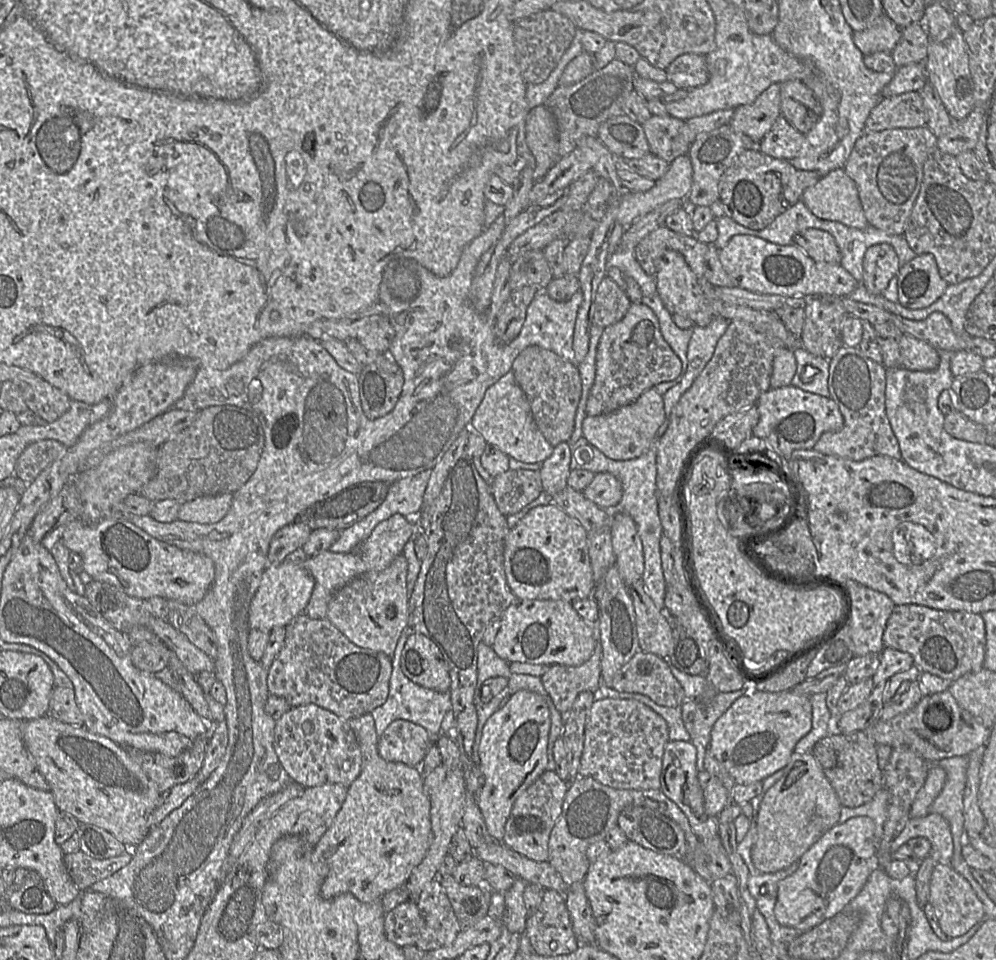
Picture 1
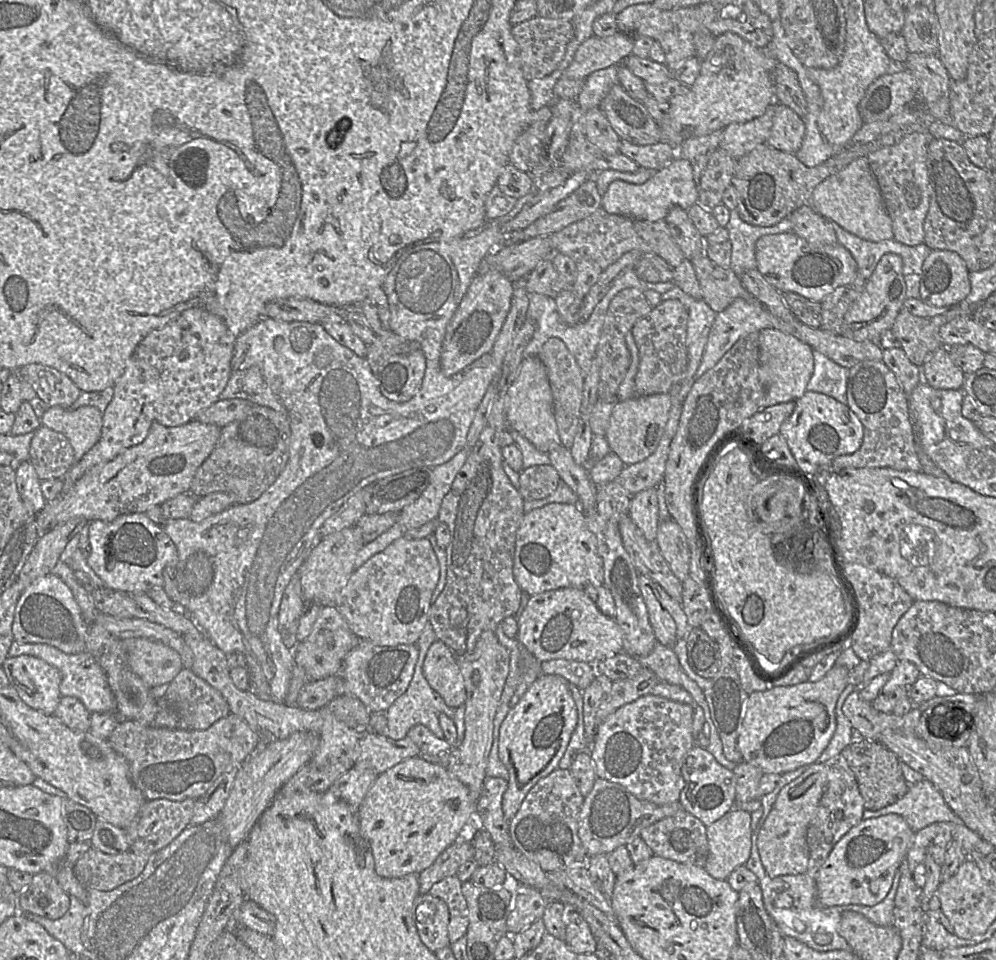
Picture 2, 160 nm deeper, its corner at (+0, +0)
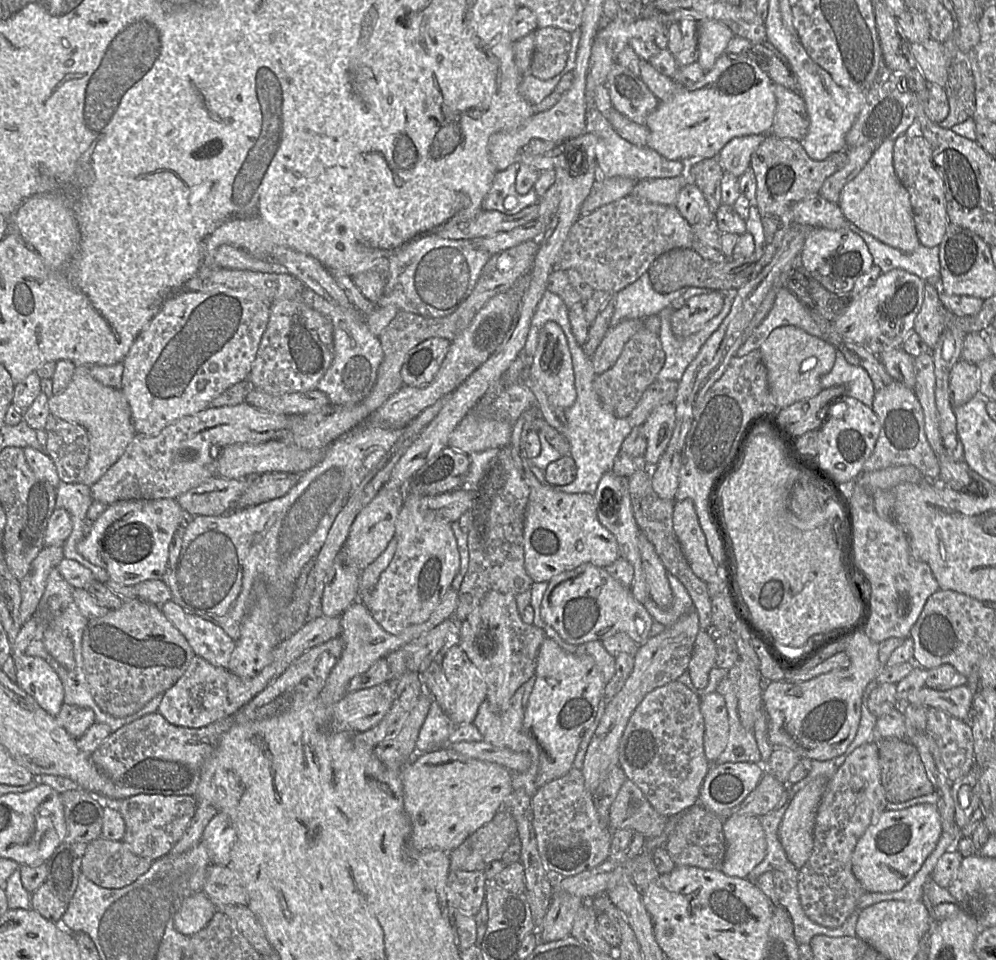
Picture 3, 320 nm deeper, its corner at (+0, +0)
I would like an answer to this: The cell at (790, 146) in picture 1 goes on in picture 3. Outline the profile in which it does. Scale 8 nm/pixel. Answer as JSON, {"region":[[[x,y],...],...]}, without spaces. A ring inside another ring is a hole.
{"region":[[[773,84],[776,112],[770,133],[779,138],[802,141],[809,129],[805,100],[798,91]]]}

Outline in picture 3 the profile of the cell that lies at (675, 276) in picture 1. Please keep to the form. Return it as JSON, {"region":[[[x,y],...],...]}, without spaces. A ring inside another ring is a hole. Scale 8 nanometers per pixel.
{"region":[[[688,183],[679,191],[675,206],[691,226],[696,224],[716,226],[714,214],[704,194],[694,183]]]}

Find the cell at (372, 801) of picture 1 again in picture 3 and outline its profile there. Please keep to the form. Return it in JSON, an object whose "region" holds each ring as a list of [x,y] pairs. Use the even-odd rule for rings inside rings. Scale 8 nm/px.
{"region":[[[440,748],[427,753],[418,753],[403,766],[400,770],[401,781],[403,785],[403,806],[406,814],[411,822],[411,835],[410,842],[412,846],[417,850],[440,850],[446,853],[450,853],[452,850],[461,845],[467,837],[489,822],[499,811],[504,810],[504,801],[512,792],[512,774],[510,770],[502,765],[474,759],[462,755],[449,748]]]}

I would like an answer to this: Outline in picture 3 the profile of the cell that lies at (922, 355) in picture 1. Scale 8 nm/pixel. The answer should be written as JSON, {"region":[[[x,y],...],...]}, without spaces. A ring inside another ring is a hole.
{"region":[[[960,359],[949,375],[949,389],[953,405],[961,406],[975,397],[979,393],[979,386],[979,367]]]}

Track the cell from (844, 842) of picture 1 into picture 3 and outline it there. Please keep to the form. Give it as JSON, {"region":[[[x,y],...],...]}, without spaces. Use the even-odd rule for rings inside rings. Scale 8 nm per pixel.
{"region":[[[921,804],[883,812],[859,838],[852,871],[867,893],[895,892],[905,887],[936,848],[942,824],[936,804]]]}

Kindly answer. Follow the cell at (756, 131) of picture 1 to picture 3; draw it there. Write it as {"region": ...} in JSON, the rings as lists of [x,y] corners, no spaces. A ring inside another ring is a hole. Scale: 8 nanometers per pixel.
{"region":[[[752,134],[732,138],[718,154],[723,171],[741,177],[749,168],[753,152],[766,136],[767,134]]]}

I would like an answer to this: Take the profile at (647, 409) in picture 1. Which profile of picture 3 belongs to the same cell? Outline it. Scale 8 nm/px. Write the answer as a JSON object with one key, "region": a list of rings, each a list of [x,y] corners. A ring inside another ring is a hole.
{"region":[[[672,403],[656,407],[641,425],[647,440],[643,455],[647,467],[655,467],[665,453],[675,428],[675,408]]]}

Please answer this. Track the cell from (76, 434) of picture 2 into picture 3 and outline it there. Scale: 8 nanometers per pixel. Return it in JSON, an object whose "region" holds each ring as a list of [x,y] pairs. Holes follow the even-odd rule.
{"region":[[[79,365],[73,375],[66,390],[57,396],[50,396],[48,400],[50,415],[65,420],[67,422],[83,427],[89,438],[90,452],[81,484],[91,486],[97,482],[106,471],[123,455],[128,445],[136,436],[136,431],[132,422],[131,409],[129,403],[120,389],[114,389],[103,385],[90,374],[90,366]]]}

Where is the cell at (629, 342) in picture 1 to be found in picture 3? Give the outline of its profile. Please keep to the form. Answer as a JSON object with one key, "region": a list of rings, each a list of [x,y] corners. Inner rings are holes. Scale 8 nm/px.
{"region":[[[719,291],[696,295],[675,310],[670,318],[671,330],[677,339],[684,339],[699,331],[717,316],[725,303],[726,294]]]}

